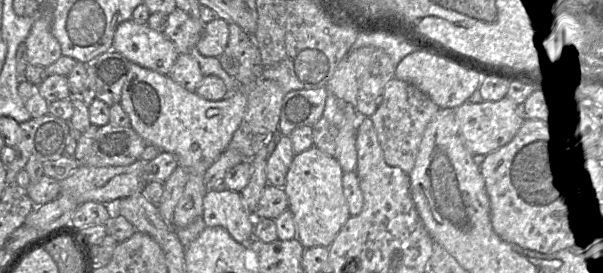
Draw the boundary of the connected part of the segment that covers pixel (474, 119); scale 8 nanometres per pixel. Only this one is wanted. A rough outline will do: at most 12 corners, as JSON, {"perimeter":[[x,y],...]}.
{"perimeter":[[507,95],[455,109],[472,154],[488,155],[513,140],[522,107]]}

